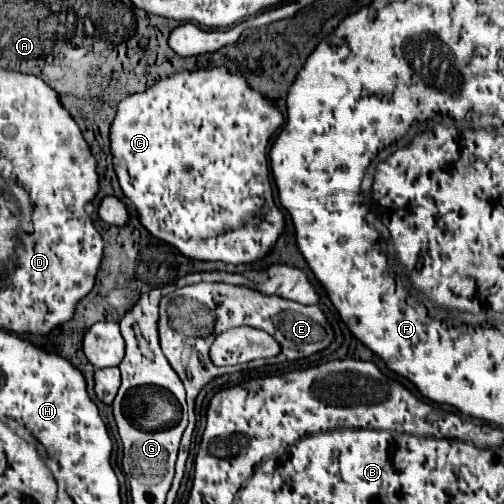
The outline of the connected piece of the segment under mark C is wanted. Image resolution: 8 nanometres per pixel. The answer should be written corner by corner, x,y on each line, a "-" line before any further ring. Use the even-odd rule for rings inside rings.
211,68
211,70
197,70
197,72
181,72
173,74
165,80
159,80
155,86
147,88
141,94
127,96
121,100
117,116
111,124
111,152
113,152
113,166
121,184
123,194
129,198
133,208
139,212
141,224
157,238
169,242
175,246
183,256
195,258
195,260
211,260
211,262
253,262
261,256
265,256
279,234
285,228
285,218
279,212
279,208
273,202
271,182
269,182
269,164
267,164
267,144
269,138
275,134
275,130
283,124
283,114
259,92
251,90
245,82
245,78
229,74
227,68

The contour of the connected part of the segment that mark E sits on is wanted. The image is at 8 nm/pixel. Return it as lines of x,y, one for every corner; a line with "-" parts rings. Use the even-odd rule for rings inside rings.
199,282
199,284
191,284
191,286
183,286
167,296
163,296
161,300
161,320
159,320
159,338
161,338
161,348
163,354
167,356
169,364
173,366
173,370
179,374
181,382
185,384
187,390
187,400
193,402
197,392
215,376
225,374
227,368
215,366
211,362
209,350
211,344
215,342
215,336
219,336
221,332
227,332
231,328
237,326
251,326
251,328
259,328
267,334
271,334
277,344
281,346
281,352
271,360
271,362
285,362
285,360
297,360
297,358
307,358
319,350
323,350
331,340
331,326
327,324
323,312
319,310
319,306
303,306
297,304
293,300
281,298
281,296
269,296
269,294
261,294
259,290
253,290
249,286
235,286
235,284
209,284
209,282

